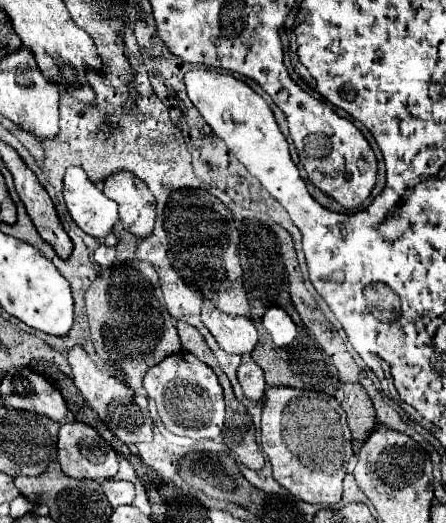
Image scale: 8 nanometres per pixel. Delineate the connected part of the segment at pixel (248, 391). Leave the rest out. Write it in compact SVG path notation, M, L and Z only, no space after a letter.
M245 360L237 368L237 380L239 380L241 388L243 388L243 394L249 400L263 400L263 396L265 396L263 370L253 360Z

